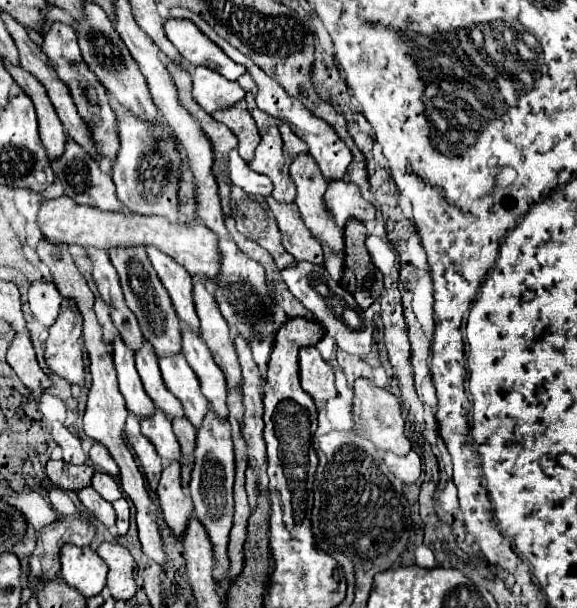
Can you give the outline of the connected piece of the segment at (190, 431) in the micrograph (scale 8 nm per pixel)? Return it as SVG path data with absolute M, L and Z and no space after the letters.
M174 419L172 421L174 433L178 437L178 443L182 447L182 485L188 489L190 485L190 473L194 467L194 447L196 447L196 429L188 419Z

